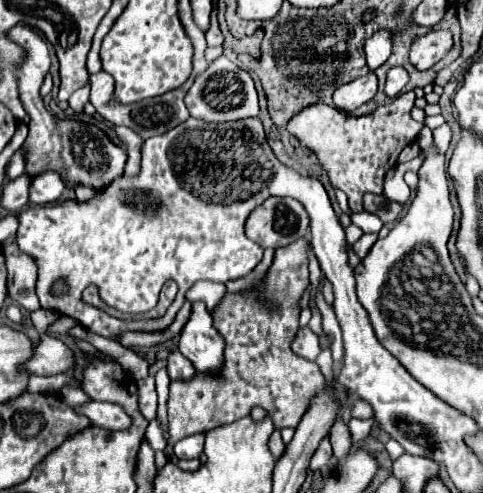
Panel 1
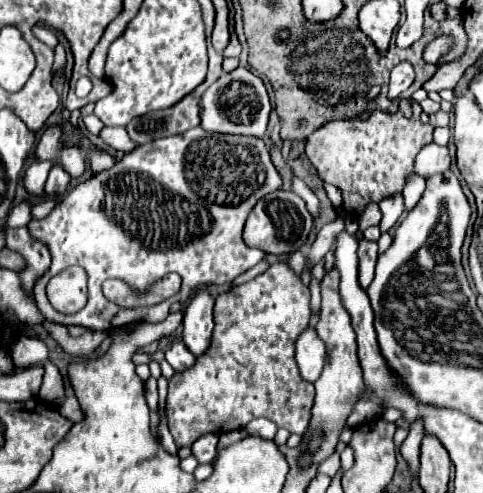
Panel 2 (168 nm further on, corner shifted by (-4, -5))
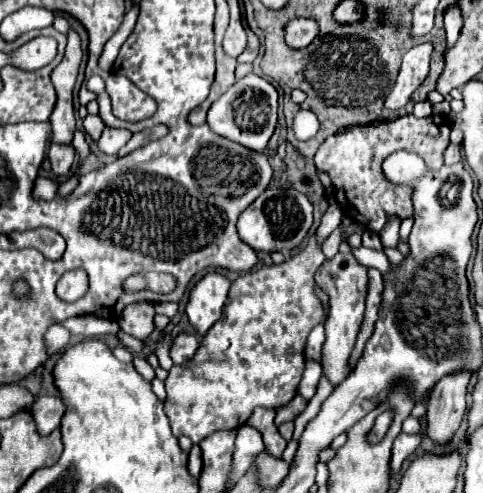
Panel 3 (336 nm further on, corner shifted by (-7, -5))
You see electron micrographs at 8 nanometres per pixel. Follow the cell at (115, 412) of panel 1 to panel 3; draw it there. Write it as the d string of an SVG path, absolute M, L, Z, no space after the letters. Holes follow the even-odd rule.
M38 397L32 405L32 415L42 435L48 435L50 431L54 431L54 427L60 425L60 417L64 415L64 411L66 407L60 397Z

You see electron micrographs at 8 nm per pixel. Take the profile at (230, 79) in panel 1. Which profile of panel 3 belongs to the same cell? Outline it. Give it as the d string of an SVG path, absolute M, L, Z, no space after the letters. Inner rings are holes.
M248 73L238 79L220 99L216 99L208 111L208 125L216 135L222 135L230 141L236 141L252 151L264 151L268 139L276 127L278 111L278 91L270 81L256 73Z

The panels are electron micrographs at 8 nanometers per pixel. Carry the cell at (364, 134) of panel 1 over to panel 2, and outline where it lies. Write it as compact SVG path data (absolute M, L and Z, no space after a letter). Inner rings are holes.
M419 109L411 119L405 119L399 111L373 111L367 121L343 119L317 129L305 141L305 153L321 181L341 189L345 213L357 217L369 203L379 203L403 191L407 177L415 169L417 153L429 143L433 143L433 127L419 121Z

